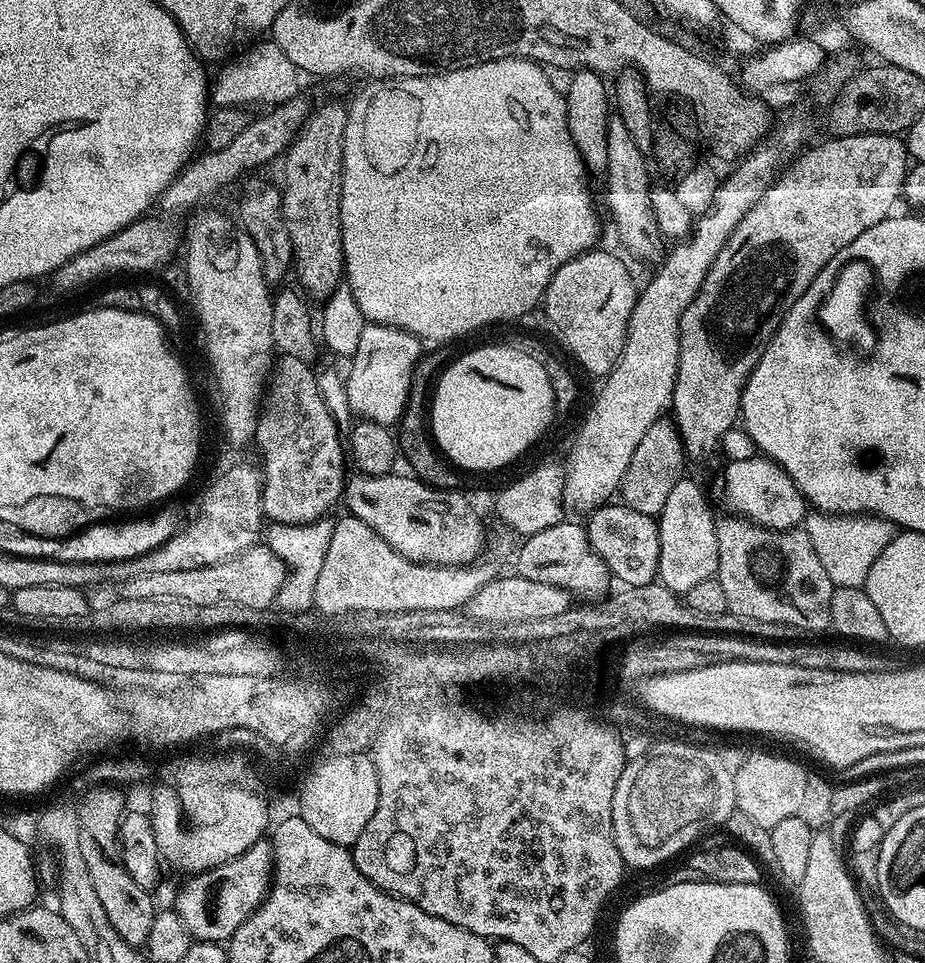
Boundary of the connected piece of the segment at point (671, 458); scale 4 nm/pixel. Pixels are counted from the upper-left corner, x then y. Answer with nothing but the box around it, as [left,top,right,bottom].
[618,418,686,517]

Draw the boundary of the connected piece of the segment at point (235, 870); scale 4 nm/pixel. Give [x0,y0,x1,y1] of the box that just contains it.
[174,838,272,944]

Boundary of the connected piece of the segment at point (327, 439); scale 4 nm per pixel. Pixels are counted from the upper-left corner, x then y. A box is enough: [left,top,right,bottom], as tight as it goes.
[254,355,347,525]

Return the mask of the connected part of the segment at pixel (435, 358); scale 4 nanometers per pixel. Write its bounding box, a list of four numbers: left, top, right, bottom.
[398,346,461,490]

